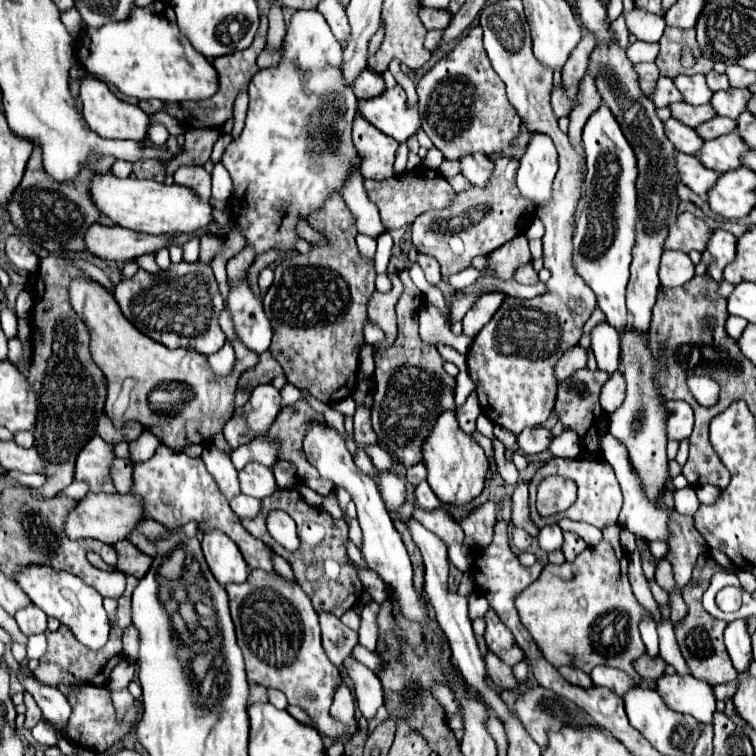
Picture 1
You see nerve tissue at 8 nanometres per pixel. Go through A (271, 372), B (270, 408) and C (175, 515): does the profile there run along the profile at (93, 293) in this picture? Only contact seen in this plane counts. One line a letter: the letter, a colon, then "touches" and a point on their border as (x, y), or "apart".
A: touches (247, 369)
B: touches (228, 419)
C: touches (169, 447)

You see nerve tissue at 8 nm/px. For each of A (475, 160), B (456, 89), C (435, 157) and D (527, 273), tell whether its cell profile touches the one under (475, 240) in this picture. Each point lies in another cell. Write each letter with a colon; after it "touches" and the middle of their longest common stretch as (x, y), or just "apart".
A: touches (489, 176)
B: touches (497, 154)
C: apart
D: apart

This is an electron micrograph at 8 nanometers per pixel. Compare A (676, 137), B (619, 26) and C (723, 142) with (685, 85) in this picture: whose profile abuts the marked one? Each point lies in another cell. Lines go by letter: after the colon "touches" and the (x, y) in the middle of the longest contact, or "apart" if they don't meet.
A: apart
B: apart
C: apart

